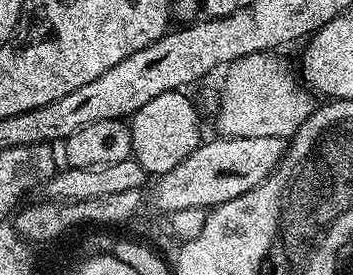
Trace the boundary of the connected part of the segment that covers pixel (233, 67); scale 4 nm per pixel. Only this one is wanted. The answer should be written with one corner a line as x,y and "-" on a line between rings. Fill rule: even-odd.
260,51
228,64
224,72
225,84
221,87
221,104
217,107
217,127
222,136
235,137
291,137
307,121
315,106
312,94
303,86
302,80
280,59
280,54

